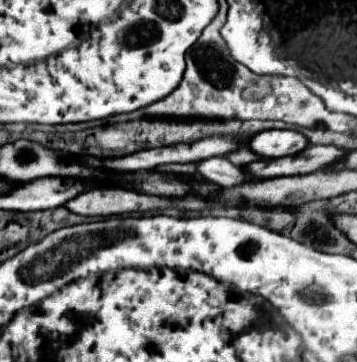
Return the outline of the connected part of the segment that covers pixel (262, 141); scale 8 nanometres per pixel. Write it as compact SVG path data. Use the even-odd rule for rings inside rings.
M261 131L251 137L249 147L263 159L279 159L297 155L309 145L307 137L299 131Z

